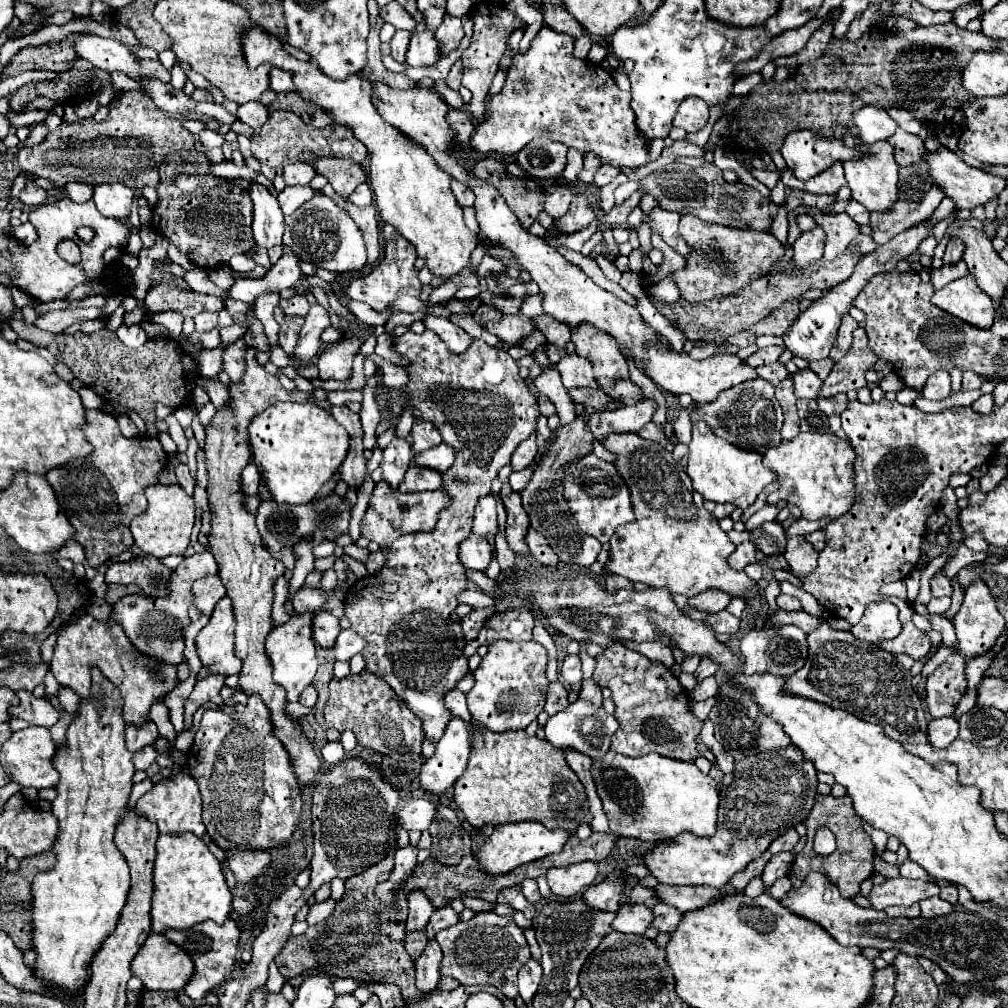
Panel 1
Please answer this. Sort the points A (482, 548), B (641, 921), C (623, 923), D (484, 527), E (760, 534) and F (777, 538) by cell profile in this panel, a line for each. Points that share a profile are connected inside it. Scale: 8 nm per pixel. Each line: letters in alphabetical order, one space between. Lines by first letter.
A
B C
D
E F

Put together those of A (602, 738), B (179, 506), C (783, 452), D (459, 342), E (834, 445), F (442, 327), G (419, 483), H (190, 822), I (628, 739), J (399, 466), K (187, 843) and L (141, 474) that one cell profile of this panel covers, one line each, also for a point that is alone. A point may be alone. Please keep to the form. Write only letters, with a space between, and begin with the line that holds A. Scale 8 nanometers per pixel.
A
B
C E
D F
G
H
I
J
K
L

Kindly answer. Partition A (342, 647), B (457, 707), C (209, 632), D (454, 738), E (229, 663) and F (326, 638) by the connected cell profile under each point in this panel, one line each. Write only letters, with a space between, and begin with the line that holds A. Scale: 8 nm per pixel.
A
B
C E
D
F

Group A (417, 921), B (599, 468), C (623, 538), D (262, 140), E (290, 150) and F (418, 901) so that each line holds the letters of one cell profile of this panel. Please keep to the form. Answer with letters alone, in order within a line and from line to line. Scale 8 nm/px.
A F
B
C
D E

